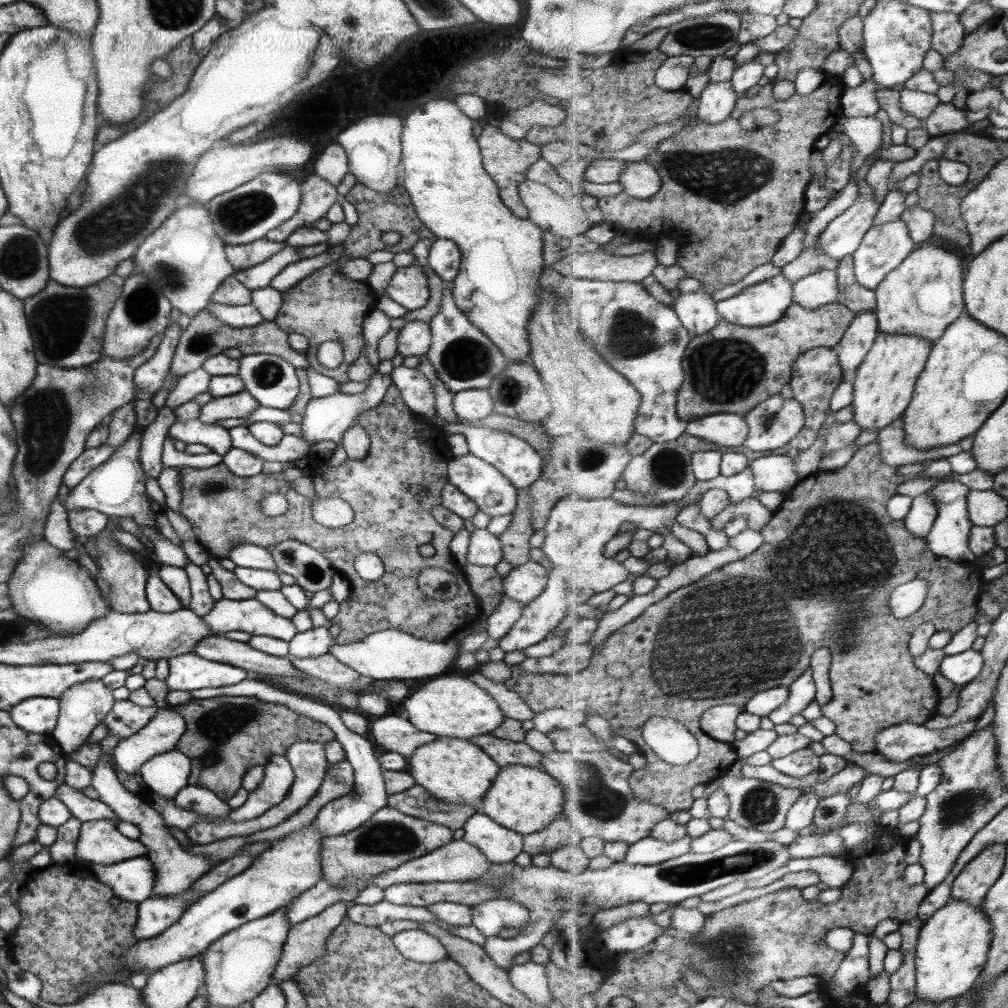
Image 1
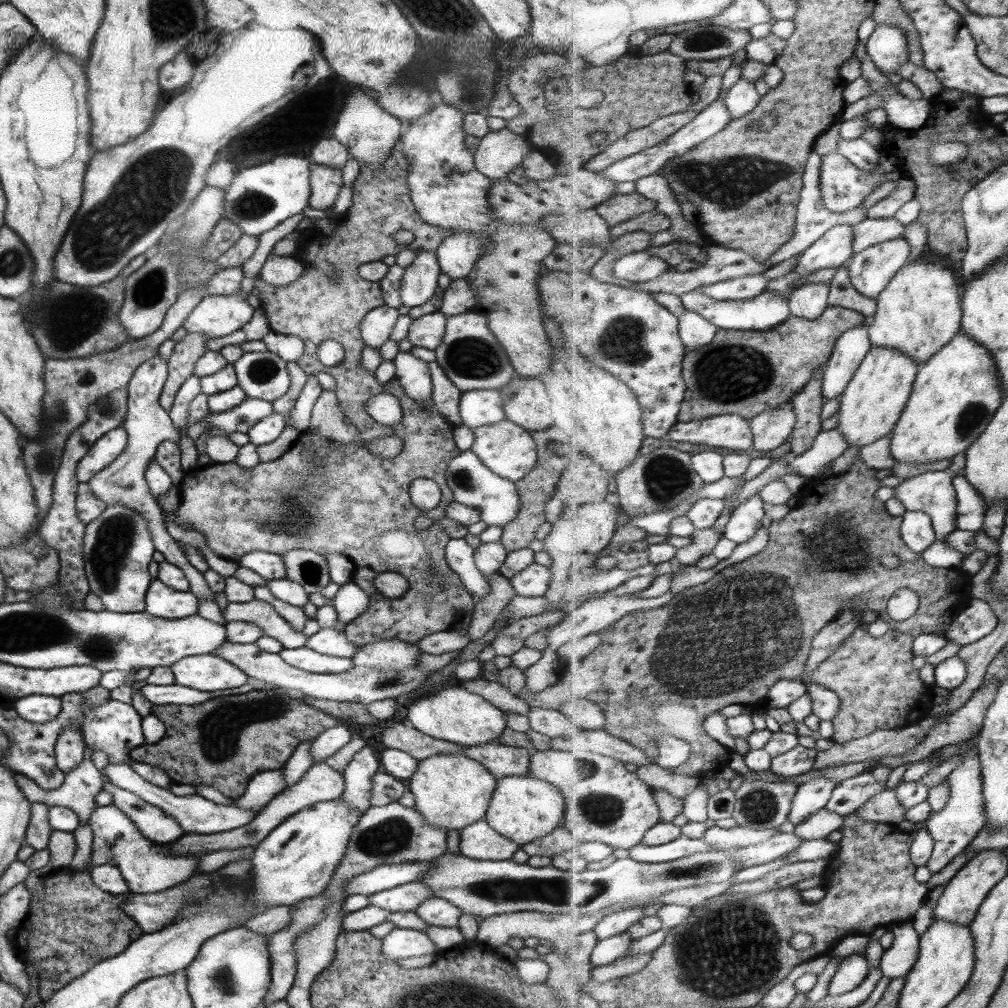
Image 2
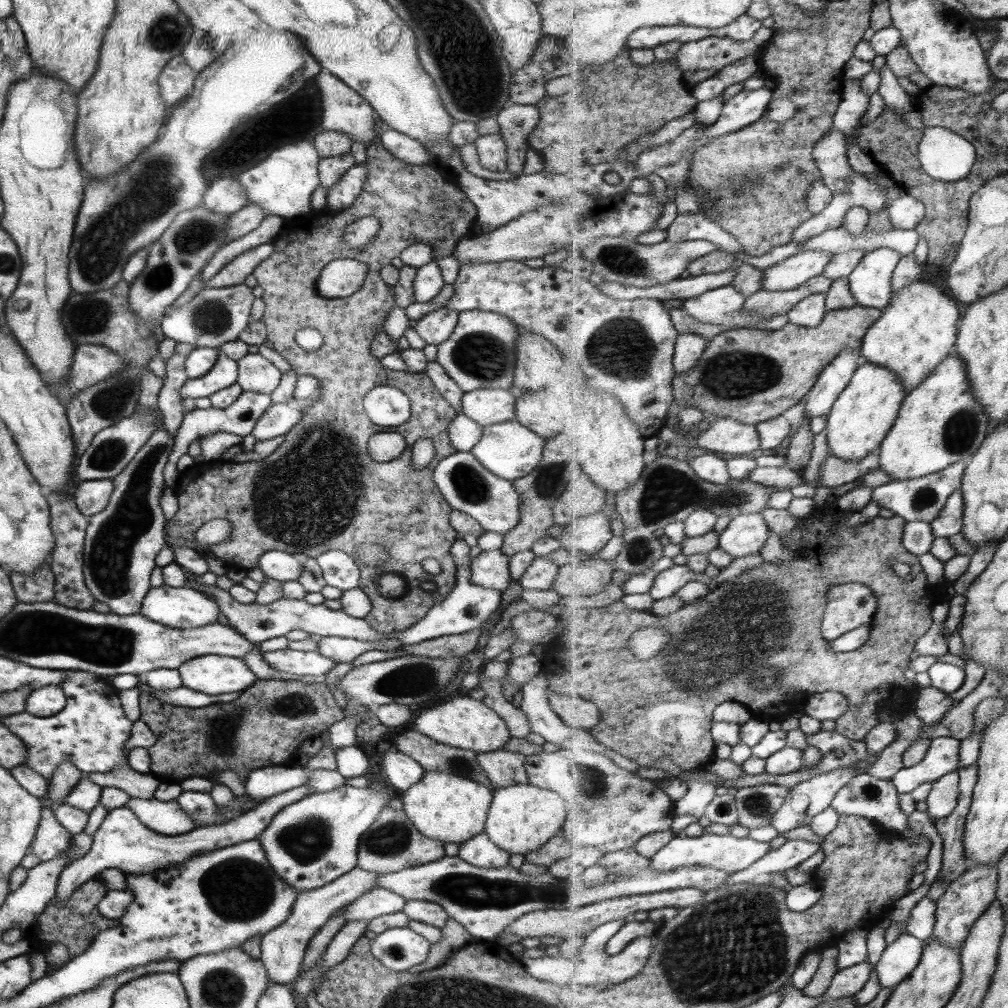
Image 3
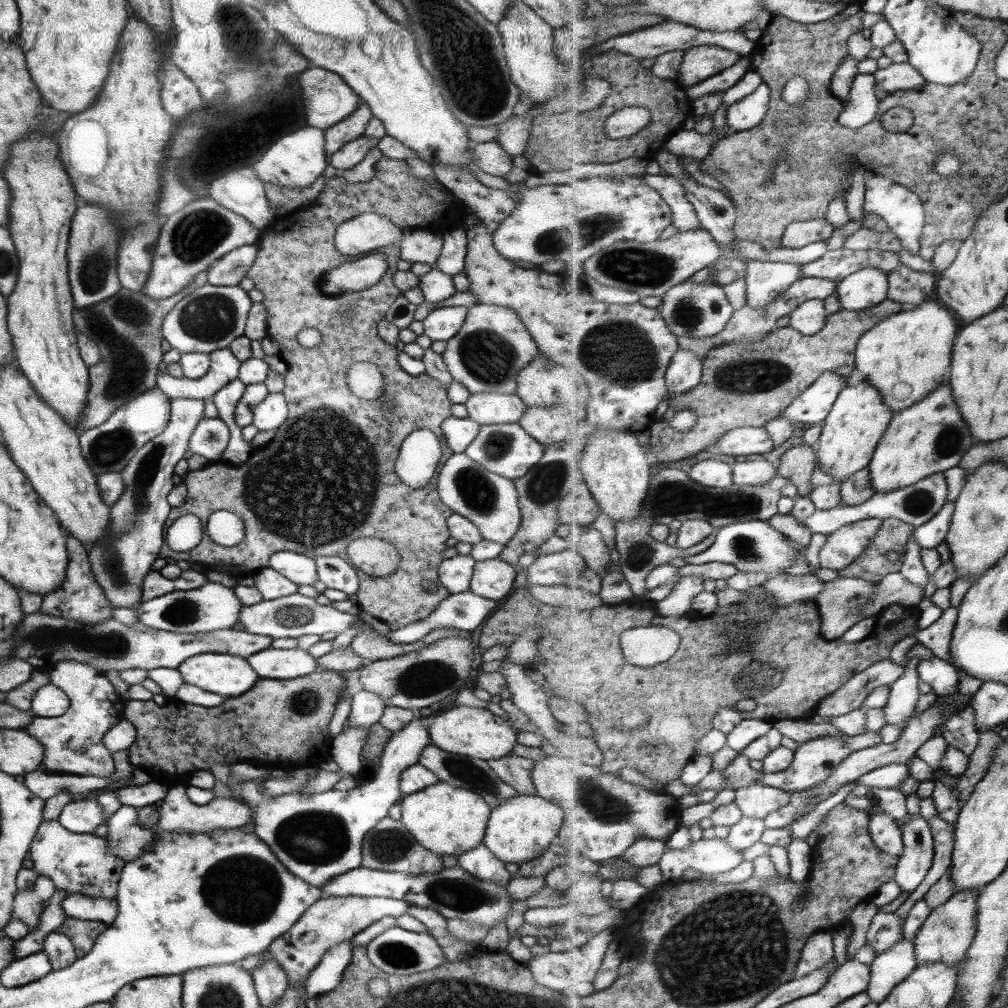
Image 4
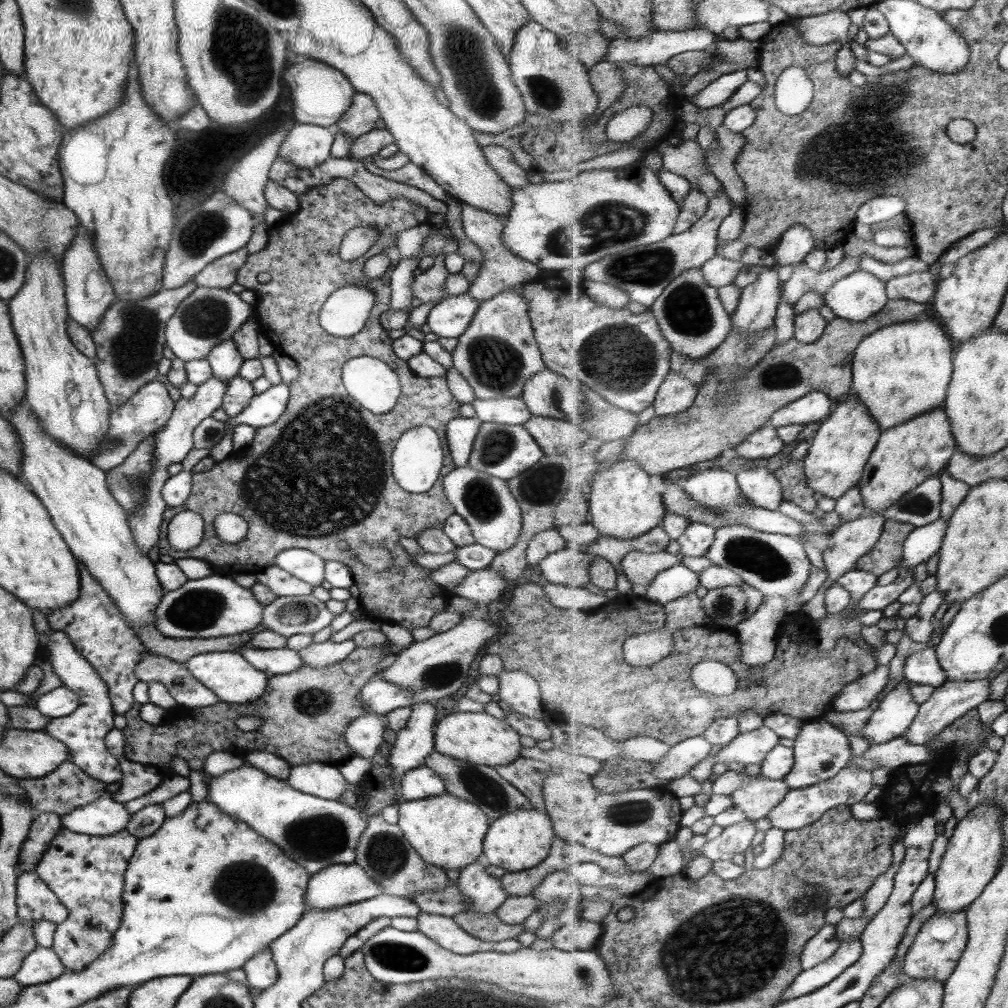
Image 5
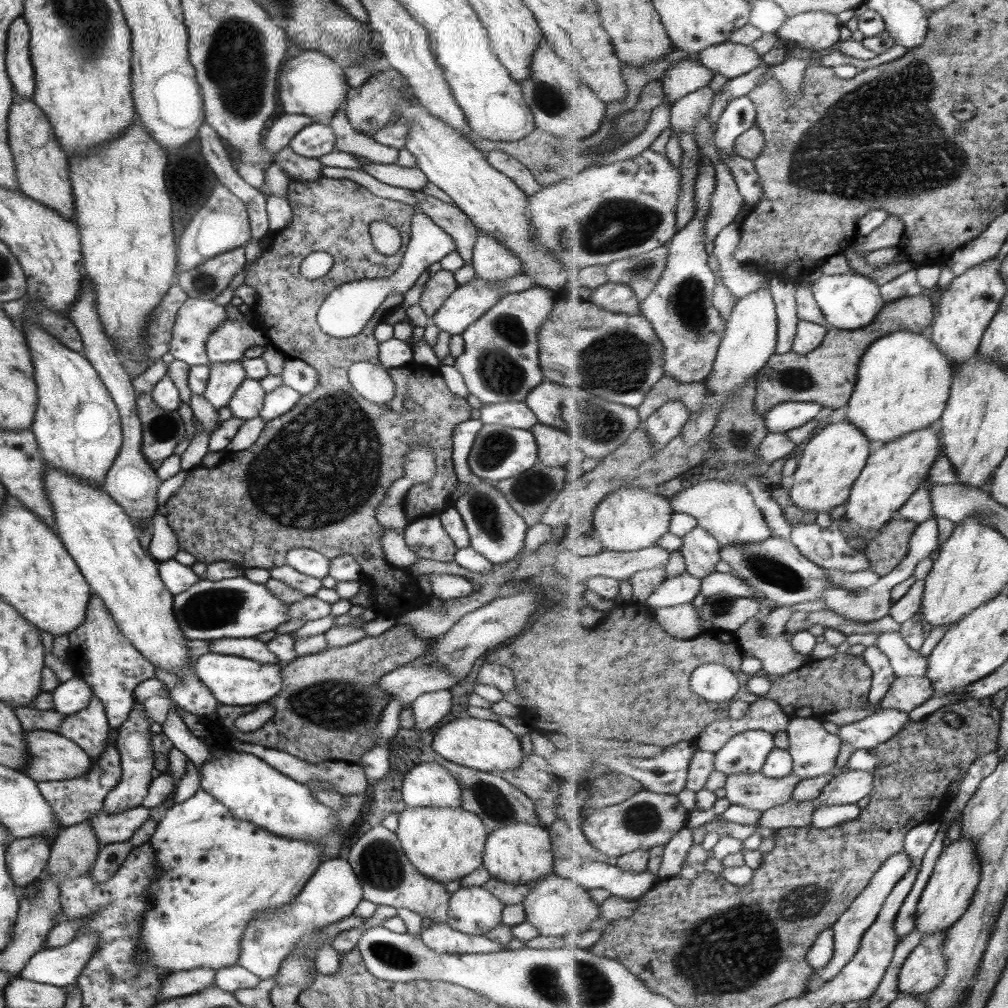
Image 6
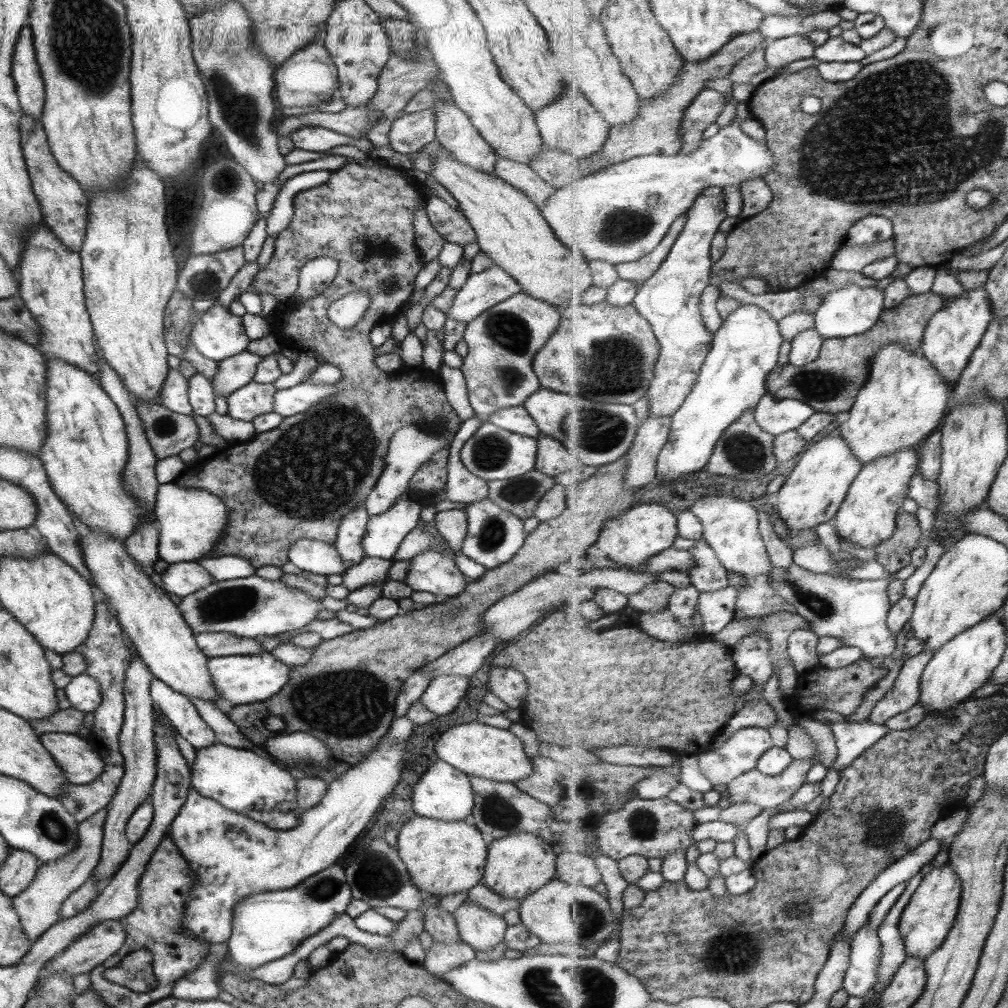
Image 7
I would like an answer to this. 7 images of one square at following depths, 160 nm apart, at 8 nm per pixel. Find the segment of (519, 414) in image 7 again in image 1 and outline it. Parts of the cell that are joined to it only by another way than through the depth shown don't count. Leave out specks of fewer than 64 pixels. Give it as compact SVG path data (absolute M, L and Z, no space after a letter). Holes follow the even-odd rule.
M463 389L455 392L451 406L456 417L467 422L489 417L493 412L492 398L486 389Z

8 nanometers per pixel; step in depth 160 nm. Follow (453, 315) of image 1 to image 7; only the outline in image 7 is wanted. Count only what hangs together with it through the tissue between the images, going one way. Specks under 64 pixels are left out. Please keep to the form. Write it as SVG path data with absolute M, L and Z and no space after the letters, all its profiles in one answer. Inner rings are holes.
M521 291L487 308L466 324L462 339L468 351L462 358L459 369L464 376L469 407L473 409L473 418L484 423L497 410L522 406L523 401L530 394L540 389L538 378L531 368L531 361L535 353L547 342L551 333L555 332L559 321L560 310Z

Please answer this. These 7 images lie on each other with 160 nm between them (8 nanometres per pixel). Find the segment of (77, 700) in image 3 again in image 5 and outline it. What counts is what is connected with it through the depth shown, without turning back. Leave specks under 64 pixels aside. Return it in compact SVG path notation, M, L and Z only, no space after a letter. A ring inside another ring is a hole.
M53 631L47 642L47 648L42 654L50 662L53 673L59 678L59 682L69 691L73 691L79 701L77 708L67 716L50 719L43 730L51 739L59 740L69 750L69 762L81 769L87 776L108 784L119 782L121 778L118 760L113 758L105 748L105 736L114 728L113 711L111 701L107 696L107 687L95 674L83 656L75 651L70 639L63 632Z

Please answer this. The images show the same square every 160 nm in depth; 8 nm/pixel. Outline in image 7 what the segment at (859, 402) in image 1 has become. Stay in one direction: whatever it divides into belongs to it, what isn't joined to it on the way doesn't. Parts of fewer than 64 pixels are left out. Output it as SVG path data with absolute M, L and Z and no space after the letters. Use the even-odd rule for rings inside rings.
M834 431L802 453L793 472L774 495L774 507L791 530L805 530L830 522L831 518L837 516L851 485L863 467L864 464L855 456L846 437Z

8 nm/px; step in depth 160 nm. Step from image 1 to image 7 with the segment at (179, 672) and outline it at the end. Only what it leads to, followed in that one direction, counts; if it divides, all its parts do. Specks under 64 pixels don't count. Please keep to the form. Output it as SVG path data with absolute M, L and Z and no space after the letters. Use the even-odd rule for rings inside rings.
M267 652L257 654L216 656L208 658L207 672L211 676L211 686L215 687L218 698L223 698L231 704L249 704L249 702L262 702L273 696L283 687L289 679L291 668L273 660Z

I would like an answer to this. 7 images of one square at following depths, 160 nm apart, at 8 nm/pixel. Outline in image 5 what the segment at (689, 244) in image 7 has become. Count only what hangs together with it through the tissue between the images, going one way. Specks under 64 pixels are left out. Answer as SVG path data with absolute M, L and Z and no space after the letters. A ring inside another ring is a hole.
M741 68L739 70L732 70L727 74L721 75L697 96L689 98L689 100L699 108L704 109L721 106L729 102L737 90L739 90L749 79L748 69ZM687 270L675 278L649 309L674 352L682 352L696 360L709 356L732 333L732 314L724 307L718 289L705 282L700 270Z

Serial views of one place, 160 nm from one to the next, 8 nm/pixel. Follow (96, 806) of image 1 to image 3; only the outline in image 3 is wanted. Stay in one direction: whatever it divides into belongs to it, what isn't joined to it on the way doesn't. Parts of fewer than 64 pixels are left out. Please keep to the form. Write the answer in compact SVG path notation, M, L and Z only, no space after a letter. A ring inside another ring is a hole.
M301 785L263 799L254 807L241 812L239 816L227 818L224 823L195 826L182 835L171 836L163 836L149 830L139 822L133 811L125 806L111 809L99 828L92 834L93 841L87 854L67 863L60 870L56 885L56 906L63 908L64 901L71 896L71 893L87 880L92 877L96 878L103 870L117 869L122 873L135 874L153 872L157 869L169 868L169 866L179 864L197 853L211 852L246 840L257 839L276 812L306 794L310 794L310 790L305 785Z

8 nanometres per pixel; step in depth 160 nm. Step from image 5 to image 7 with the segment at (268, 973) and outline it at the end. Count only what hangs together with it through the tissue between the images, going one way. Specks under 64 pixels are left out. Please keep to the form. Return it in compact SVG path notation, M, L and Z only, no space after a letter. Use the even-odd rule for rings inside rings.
M328 866L314 875L308 876L295 887L247 895L230 908L231 932L225 942L228 948L226 958L235 964L240 964L241 967L250 969L267 964L270 960L281 958L293 952L302 940L313 936L315 932L326 927L338 914L343 913L351 899L351 891L349 891L344 869L337 868L337 866Z

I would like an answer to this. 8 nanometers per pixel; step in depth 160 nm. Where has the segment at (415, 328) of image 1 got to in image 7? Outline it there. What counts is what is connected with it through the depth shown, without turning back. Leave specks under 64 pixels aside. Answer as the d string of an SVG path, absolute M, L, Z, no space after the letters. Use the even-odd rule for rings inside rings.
M497 266L476 274L471 273L454 296L447 318L467 324L487 308L521 291L515 280Z

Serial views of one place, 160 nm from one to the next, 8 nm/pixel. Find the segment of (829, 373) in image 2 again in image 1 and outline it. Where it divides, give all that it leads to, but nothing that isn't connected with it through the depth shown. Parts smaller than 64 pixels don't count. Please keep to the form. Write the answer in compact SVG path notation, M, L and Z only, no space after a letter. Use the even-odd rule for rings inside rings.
M875 310L857 313L857 317L853 319L843 340L837 346L838 359L841 360L845 374L857 371L859 366L862 366L879 333L879 321Z

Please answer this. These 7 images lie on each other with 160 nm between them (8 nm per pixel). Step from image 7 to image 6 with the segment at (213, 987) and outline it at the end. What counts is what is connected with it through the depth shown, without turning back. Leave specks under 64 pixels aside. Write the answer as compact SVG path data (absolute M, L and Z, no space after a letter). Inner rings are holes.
M205 967L170 972L162 982L156 1004L175 997L195 994L204 988L214 986L214 976L215 971Z

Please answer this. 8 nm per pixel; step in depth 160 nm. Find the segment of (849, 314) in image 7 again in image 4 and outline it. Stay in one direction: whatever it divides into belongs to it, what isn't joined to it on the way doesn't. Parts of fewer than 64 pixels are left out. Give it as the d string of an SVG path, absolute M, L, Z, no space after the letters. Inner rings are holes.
M865 268L840 281L836 292L843 309L865 311L888 299L889 286L883 269Z

